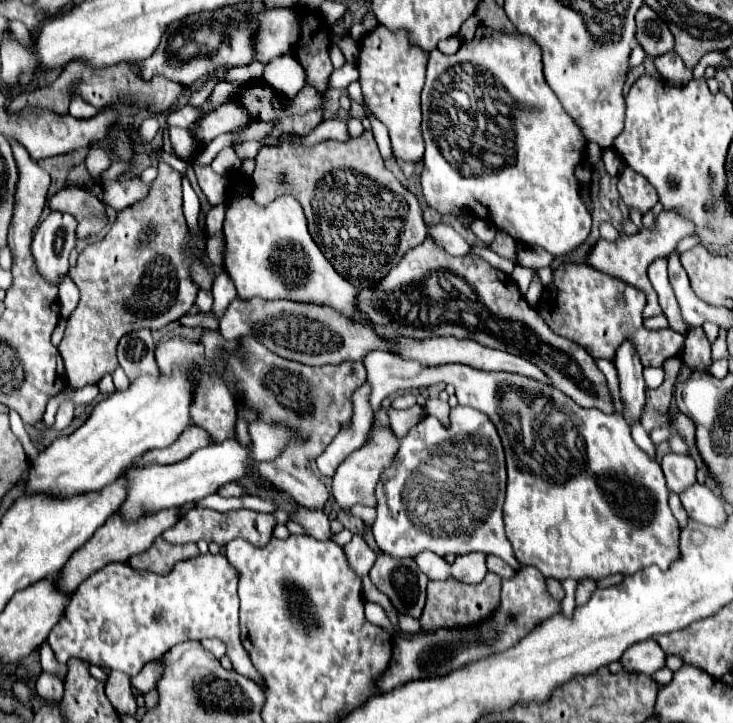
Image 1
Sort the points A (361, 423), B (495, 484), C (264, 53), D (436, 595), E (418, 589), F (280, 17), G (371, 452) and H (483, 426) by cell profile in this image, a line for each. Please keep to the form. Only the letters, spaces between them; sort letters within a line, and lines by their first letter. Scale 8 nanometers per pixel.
A
B H
C F
D
E
G

